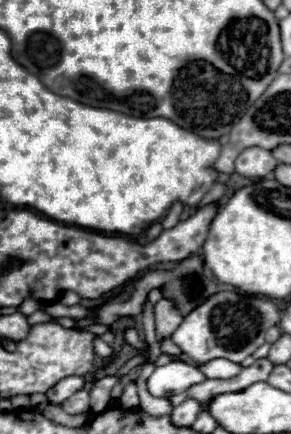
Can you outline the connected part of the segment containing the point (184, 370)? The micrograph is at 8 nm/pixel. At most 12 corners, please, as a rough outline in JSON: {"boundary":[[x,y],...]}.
{"boundary":[[174,360],[148,378],[156,398],[180,394],[206,376],[196,366]]}

